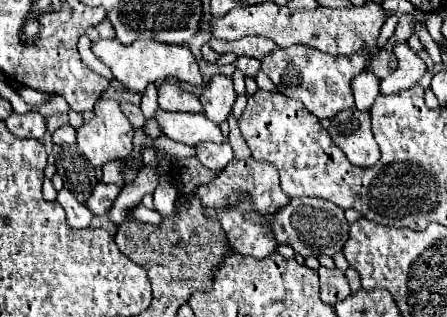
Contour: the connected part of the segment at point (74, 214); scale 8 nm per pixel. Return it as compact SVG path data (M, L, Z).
M66 189L58 191L58 199L56 201L64 207L66 223L68 223L70 229L86 229L86 227L90 227L90 221L92 221L90 209L86 205L78 203L76 197L70 191L66 191Z

